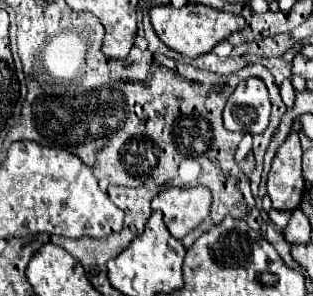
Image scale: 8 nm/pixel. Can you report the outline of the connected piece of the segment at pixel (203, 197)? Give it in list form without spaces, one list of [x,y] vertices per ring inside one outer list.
[[[203,185],[189,189],[167,187],[159,191],[151,201],[151,209],[163,213],[163,221],[169,233],[177,239],[185,237],[205,217],[209,217],[209,207],[211,207],[211,191]]]

